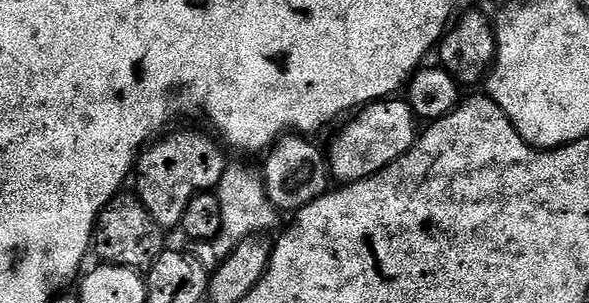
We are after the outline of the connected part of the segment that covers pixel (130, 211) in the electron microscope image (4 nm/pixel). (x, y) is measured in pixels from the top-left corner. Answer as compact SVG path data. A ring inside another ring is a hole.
M118 194L113 203L102 212L97 219L97 227L93 233L95 256L97 260L106 264L134 268L136 272L144 273L152 266L162 252L166 251L166 233L157 225L155 218L143 206L143 202L136 195Z

